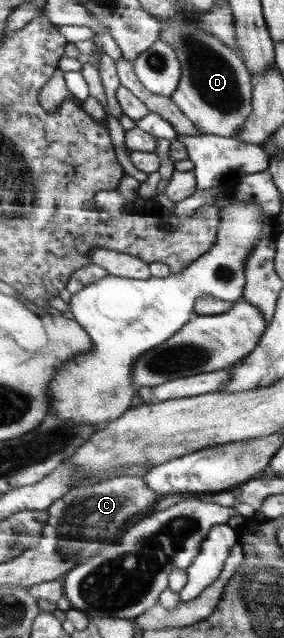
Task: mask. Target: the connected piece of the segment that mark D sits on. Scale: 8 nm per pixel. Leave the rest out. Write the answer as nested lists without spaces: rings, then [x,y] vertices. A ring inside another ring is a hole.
[[[160,23],[159,39],[169,43],[176,51],[181,65],[181,80],[169,98],[190,119],[200,134],[234,137],[242,130],[252,113],[252,76],[244,60],[225,43],[203,29],[187,23]]]

